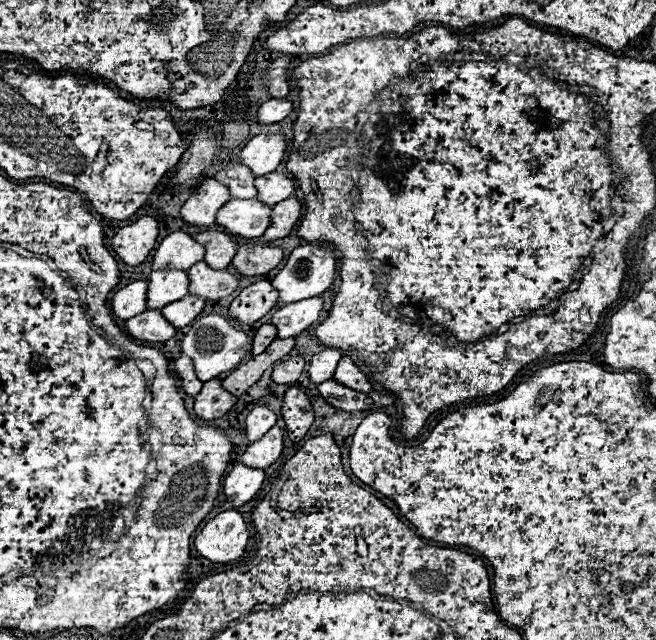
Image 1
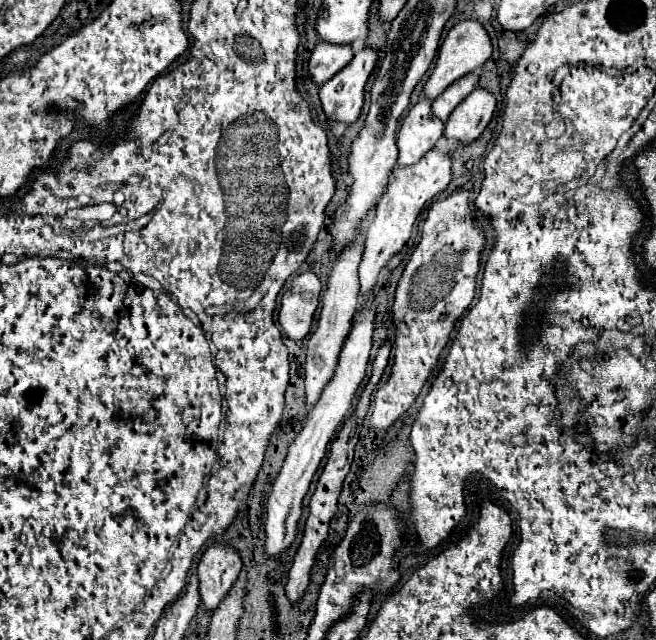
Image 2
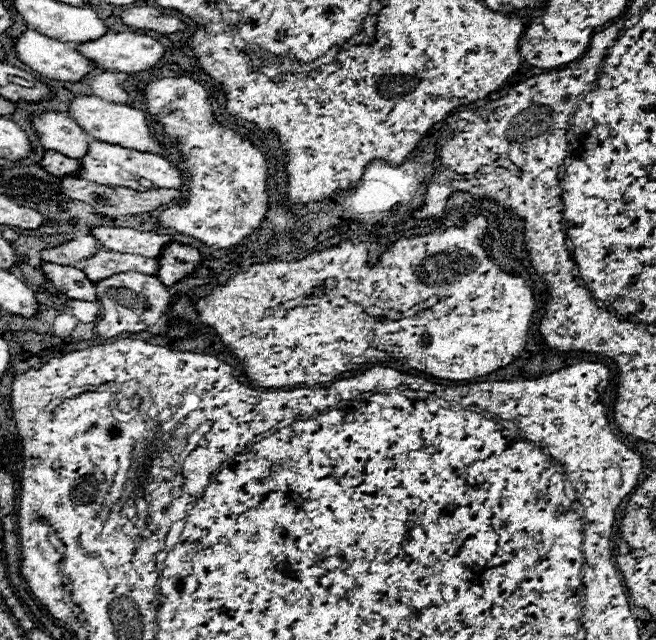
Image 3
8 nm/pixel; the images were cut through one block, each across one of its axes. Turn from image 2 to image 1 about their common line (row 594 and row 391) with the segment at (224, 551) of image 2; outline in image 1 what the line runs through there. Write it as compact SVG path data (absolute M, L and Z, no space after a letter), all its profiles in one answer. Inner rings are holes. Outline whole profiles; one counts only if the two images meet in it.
M212 378L204 382L204 388L194 398L194 412L202 420L216 420L224 416L232 406L236 404L236 398L230 392L224 392L222 382L218 378Z

